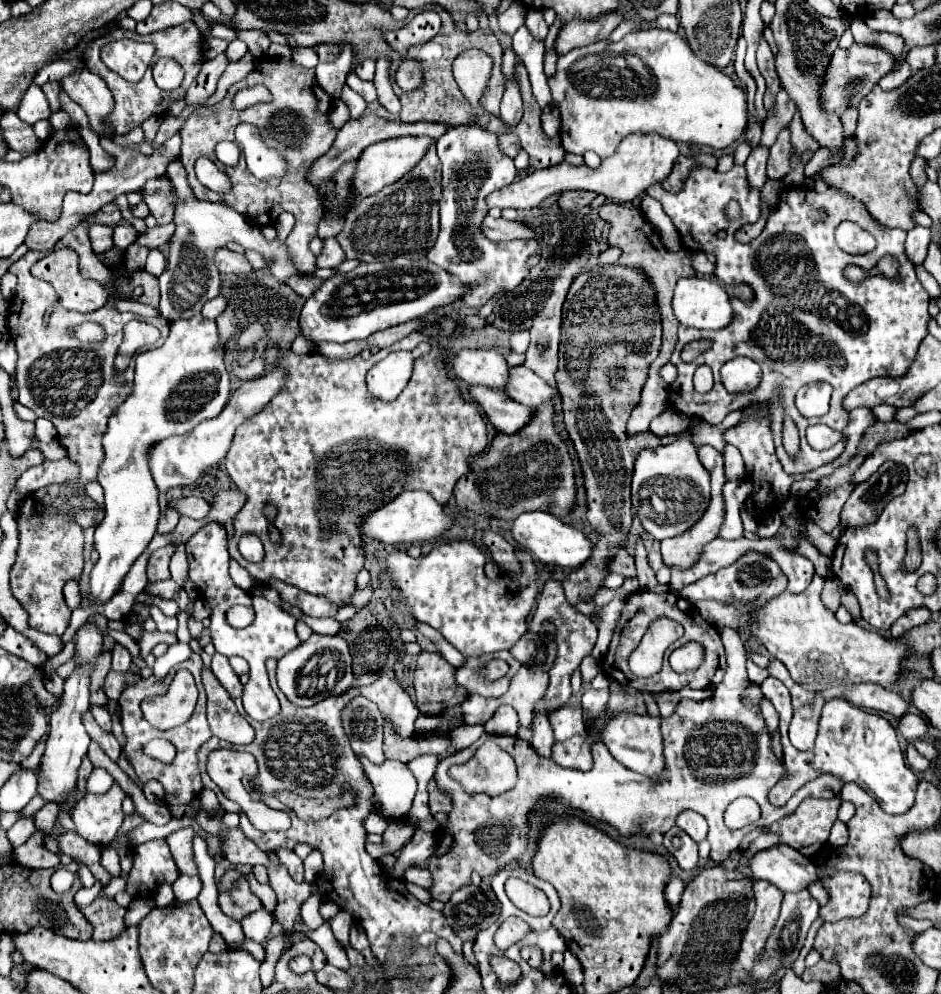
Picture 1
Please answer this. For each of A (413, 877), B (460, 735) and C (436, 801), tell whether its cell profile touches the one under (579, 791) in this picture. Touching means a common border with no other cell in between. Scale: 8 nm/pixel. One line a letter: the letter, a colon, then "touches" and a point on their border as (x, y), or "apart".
A: touches (432, 877)
B: touches (471, 744)
C: touches (444, 793)

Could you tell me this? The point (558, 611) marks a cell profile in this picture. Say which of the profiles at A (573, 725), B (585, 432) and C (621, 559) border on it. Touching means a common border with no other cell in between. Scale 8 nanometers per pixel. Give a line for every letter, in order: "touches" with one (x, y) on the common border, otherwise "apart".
A: touches (557, 707)
B: touches (565, 596)
C: apart

